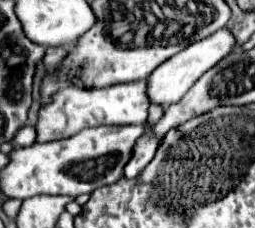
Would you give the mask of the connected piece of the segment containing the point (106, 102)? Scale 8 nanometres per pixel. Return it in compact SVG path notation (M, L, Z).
M133 81L133 83L121 83L111 85L103 89L59 89L51 103L41 105L39 117L35 123L37 141L57 141L67 139L79 133L85 127L99 127L99 125L141 125L147 119L149 99L145 97L145 81Z

